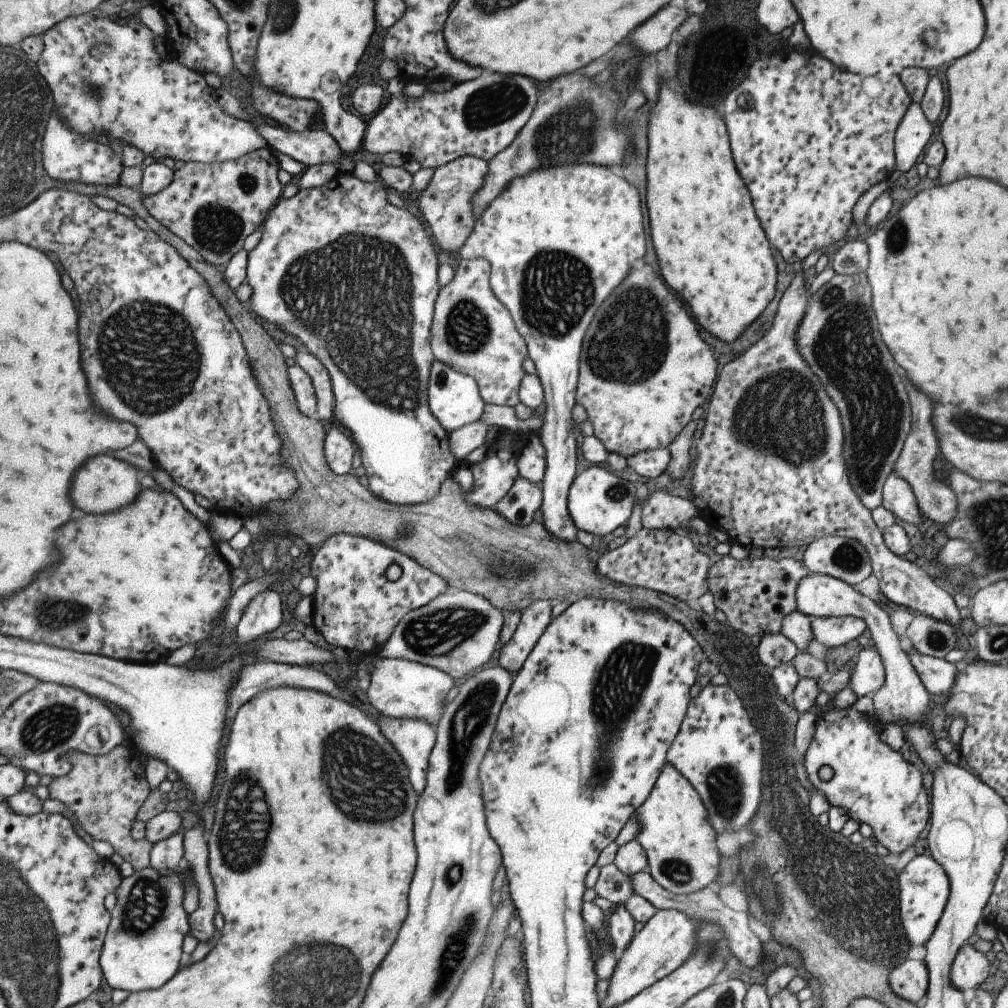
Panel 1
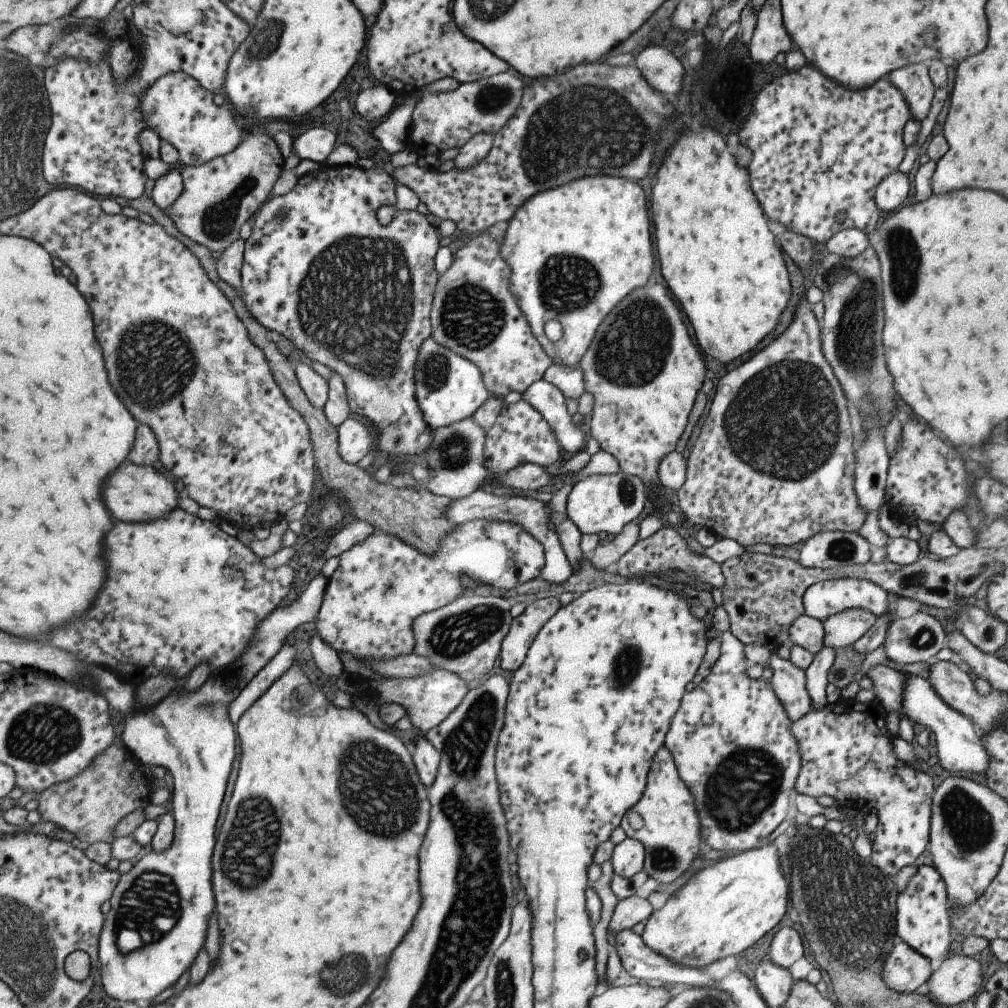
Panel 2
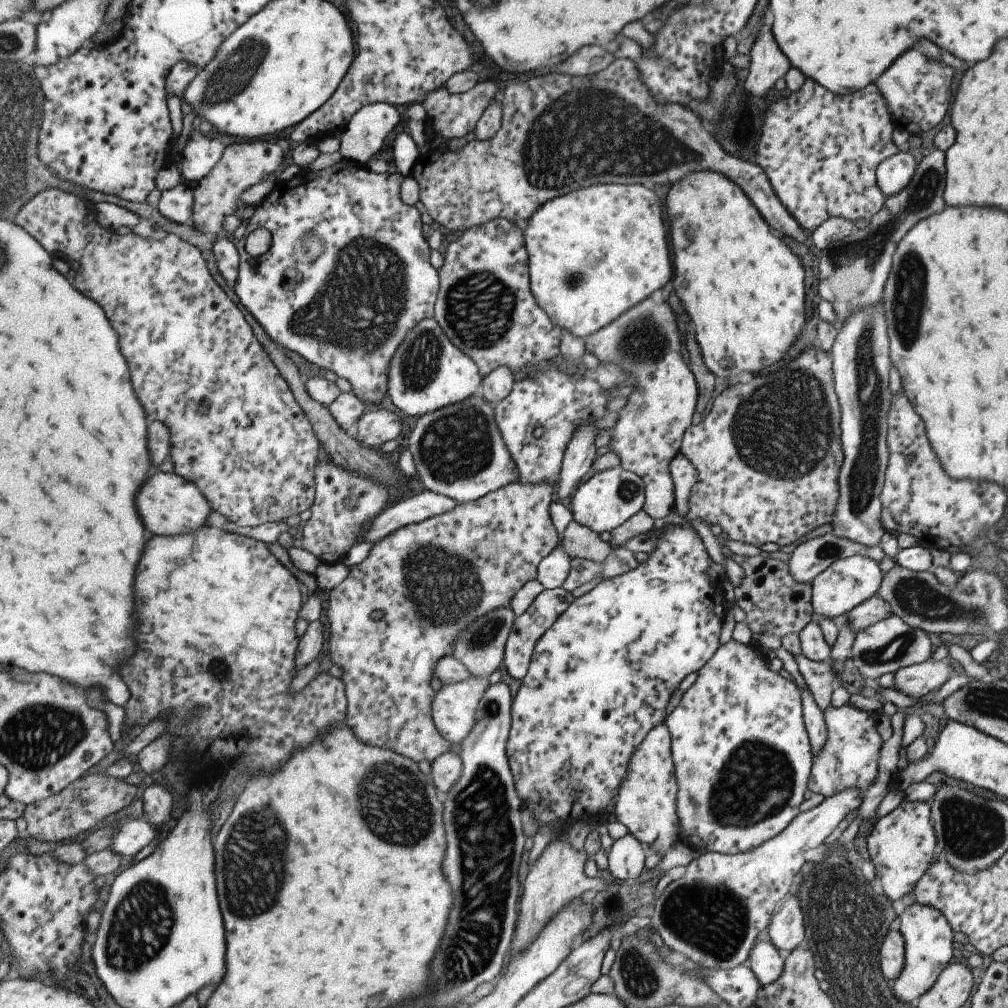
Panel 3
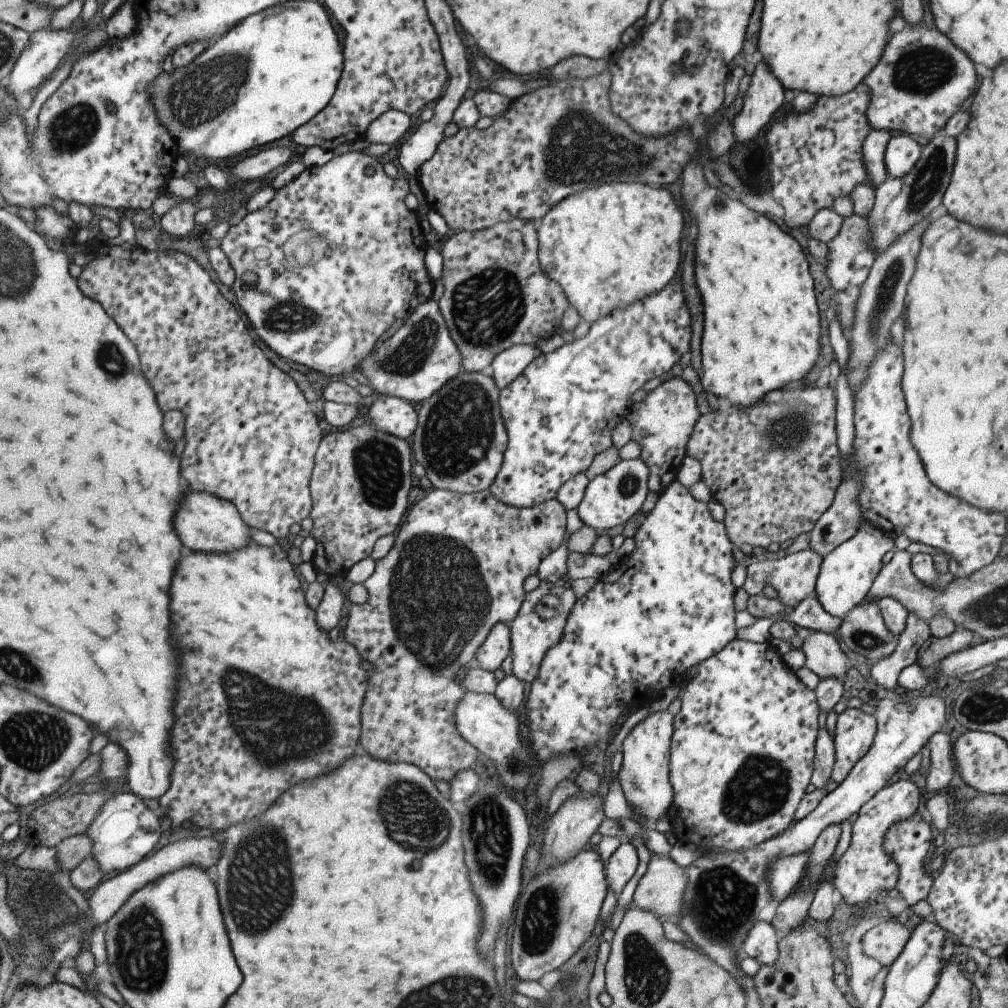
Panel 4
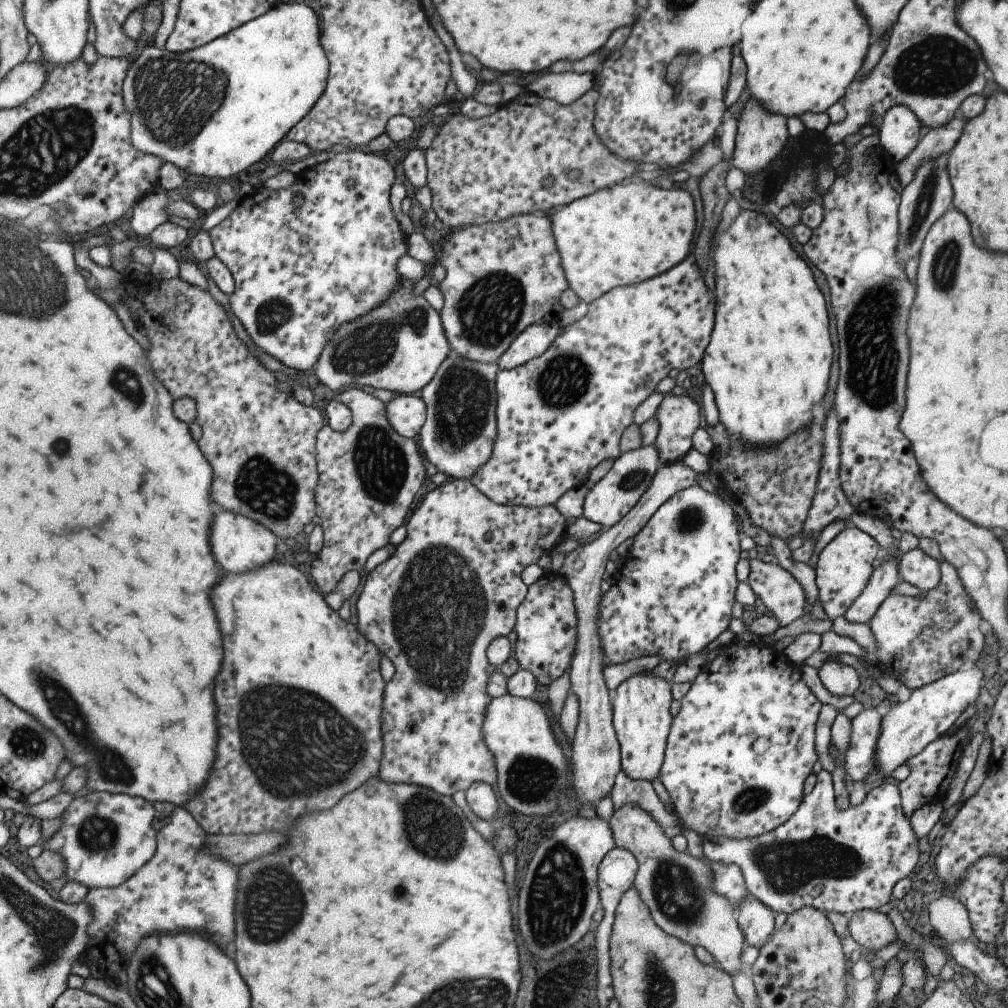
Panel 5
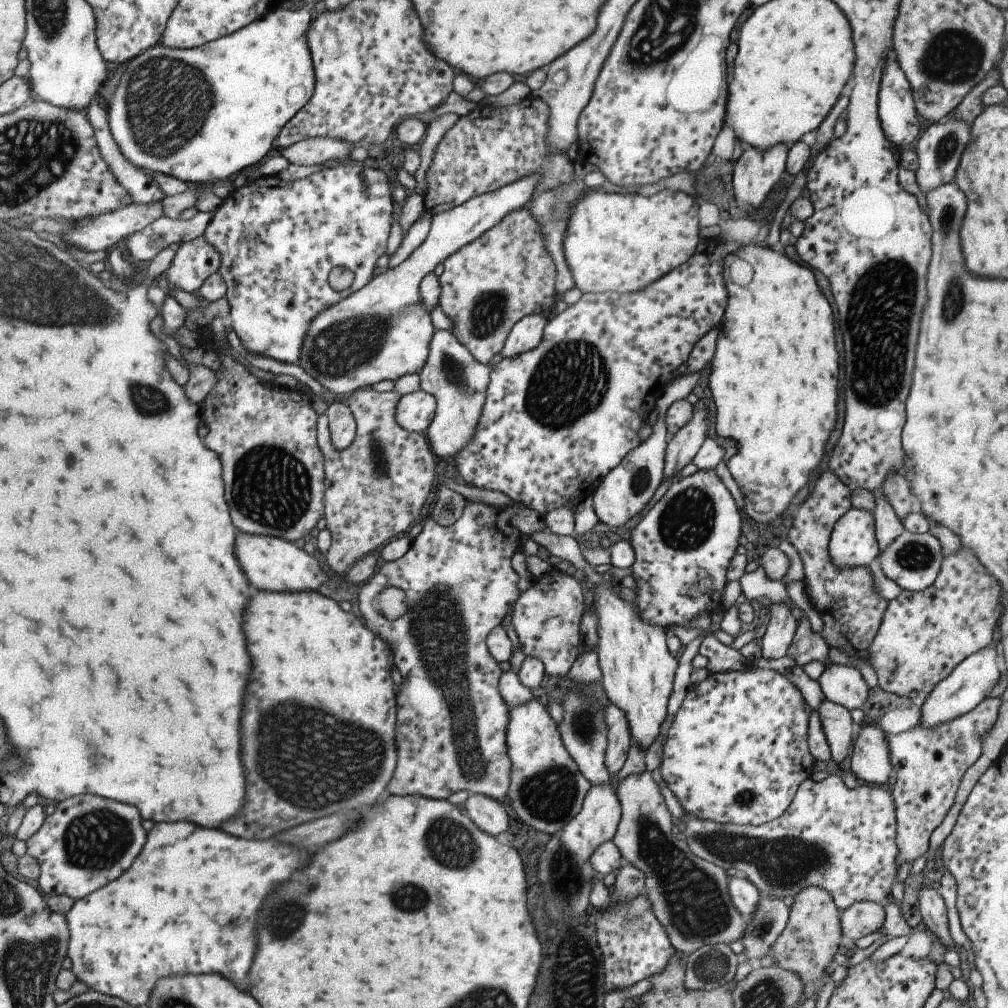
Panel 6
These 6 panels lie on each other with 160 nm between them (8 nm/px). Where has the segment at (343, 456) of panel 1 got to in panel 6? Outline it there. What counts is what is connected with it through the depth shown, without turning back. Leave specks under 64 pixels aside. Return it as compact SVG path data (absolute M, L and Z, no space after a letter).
M422 388L403 395L398 402L398 423L409 432L425 432L437 412L437 398Z

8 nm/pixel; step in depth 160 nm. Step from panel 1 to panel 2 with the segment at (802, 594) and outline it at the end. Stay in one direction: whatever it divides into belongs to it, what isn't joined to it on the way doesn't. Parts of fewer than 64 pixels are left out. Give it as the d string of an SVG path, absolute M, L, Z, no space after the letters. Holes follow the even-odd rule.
M829 578L820 582L811 584L802 596L802 606L804 615L815 618L821 622L829 616L833 616L845 609L865 608L868 612L873 612L875 617L883 612L887 604L887 593L877 584L859 578ZM907 673L901 674L901 676L903 676L903 710L899 708L899 712L910 722L917 722L933 732L938 765L941 766L944 774L970 772L985 776L987 768L991 766L991 756L987 754L987 748L983 748L980 731L967 717L946 706L926 680Z

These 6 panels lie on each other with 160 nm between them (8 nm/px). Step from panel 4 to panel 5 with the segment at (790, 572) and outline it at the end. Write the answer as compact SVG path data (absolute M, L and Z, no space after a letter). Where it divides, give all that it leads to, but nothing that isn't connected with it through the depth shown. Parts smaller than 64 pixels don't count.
M754 558L748 561L750 572L745 583L772 614L771 618L783 627L802 617L804 591L788 570L775 562L766 564Z

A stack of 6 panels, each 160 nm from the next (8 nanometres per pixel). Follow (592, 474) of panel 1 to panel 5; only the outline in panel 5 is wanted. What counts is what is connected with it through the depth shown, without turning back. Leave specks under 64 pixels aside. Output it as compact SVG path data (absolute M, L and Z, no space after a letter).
M651 444L629 450L615 458L609 472L591 490L588 490L584 497L581 518L599 524L603 530L616 524L629 512L649 487L652 477L661 466L658 462L658 456L655 446Z

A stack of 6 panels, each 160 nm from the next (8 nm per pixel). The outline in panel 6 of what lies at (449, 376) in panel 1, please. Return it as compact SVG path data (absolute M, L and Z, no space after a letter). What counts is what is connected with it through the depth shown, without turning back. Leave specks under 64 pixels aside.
M534 173L492 193L472 198L453 210L432 215L429 236L405 262L380 270L365 288L315 317L299 366L335 394L354 393L381 380L397 382L407 374L420 376L430 359L431 343L437 332L431 322L431 310L422 299L420 288L424 278L452 254L481 238L505 214L526 206L540 178Z

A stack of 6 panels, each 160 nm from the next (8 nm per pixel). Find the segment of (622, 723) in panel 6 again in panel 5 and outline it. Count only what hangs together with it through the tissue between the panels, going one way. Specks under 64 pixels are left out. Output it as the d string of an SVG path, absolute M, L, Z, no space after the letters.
M682 460L660 466L652 477L649 487L627 514L609 529L598 533L589 544L581 545L569 552L564 557L562 565L557 568L556 572L567 582L572 592L575 611L576 640L568 675L571 682L570 691L579 702L579 719L571 740L571 774L573 774L571 790L575 794L573 806L576 809L581 804L591 804L596 807L597 802L610 792L615 775L621 768L621 750L613 731L610 695L602 676L603 650L601 648L603 646L601 646L601 636L597 634L597 626L599 626L597 606L602 596L600 583L606 561L610 552L616 550L627 538L635 536L653 516L655 510L675 492L689 486L698 486L699 482L695 478L697 474L689 466L685 466Z

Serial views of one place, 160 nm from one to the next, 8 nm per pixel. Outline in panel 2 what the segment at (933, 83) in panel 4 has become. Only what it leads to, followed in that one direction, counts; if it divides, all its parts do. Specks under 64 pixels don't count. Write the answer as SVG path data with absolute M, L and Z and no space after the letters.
M919 63L892 70L887 80L904 96L910 116L923 120L927 116L934 92L927 65Z

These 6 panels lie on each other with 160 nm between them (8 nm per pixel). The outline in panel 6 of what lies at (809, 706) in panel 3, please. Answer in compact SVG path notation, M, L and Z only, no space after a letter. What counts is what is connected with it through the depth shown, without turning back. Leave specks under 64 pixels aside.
M829 775L821 782L812 782L809 778L799 784L791 804L775 820L754 827L702 821L683 812L685 829L679 836L686 840L689 850L695 856L724 871L737 870L738 875L751 881L758 892L765 896L785 900L794 898L806 887L817 887L830 894L838 911L859 901L881 904L881 900L890 894L896 878L898 848L891 795L887 790L865 782L858 782L856 788L849 790L837 775Z

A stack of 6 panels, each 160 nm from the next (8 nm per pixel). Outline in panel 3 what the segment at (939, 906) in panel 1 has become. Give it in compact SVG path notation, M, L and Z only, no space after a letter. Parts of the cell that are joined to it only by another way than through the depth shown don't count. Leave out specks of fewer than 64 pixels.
M915 901L904 908L899 920L898 931L902 934L904 942L904 965L899 976L889 984L893 996L898 1001L915 1006L918 996L935 982L938 974L951 958L952 930L939 910Z

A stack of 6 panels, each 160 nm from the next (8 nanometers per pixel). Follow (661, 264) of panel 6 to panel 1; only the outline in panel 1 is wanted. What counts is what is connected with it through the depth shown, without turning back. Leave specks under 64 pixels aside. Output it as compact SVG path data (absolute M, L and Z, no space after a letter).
M567 163L515 178L477 220L474 231L460 252L463 259L485 259L490 264L490 288L510 312L526 344L534 374L541 383L545 410L536 434L544 448L546 468L539 484L542 489L539 509L545 530L567 542L575 540L576 531L566 507L566 496L578 468L572 408L575 404L580 346L599 302L603 302L619 280L623 280L629 266L643 256L645 234L639 232L643 232L643 216L637 190L633 186L603 166Z

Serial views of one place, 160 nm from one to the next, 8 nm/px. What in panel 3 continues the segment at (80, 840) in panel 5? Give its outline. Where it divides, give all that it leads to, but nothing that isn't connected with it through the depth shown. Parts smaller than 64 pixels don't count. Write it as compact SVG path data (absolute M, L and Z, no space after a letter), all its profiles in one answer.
M145 818L138 820L127 820L117 826L112 848L115 852L135 858L139 851L149 846L157 838L157 830L152 824L146 822Z

